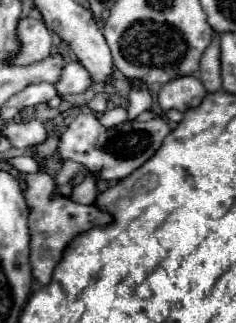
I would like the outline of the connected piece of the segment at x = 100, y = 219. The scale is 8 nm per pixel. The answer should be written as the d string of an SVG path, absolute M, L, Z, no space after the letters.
M36 172L36 174L26 174L26 202L30 206L30 264L32 264L32 274L40 284L48 284L54 272L54 266L62 258L62 250L68 246L68 242L94 228L94 226L104 226L112 222L112 216L106 212L100 212L96 206L84 206L78 204L70 198L58 198L54 196L54 180L48 174Z

